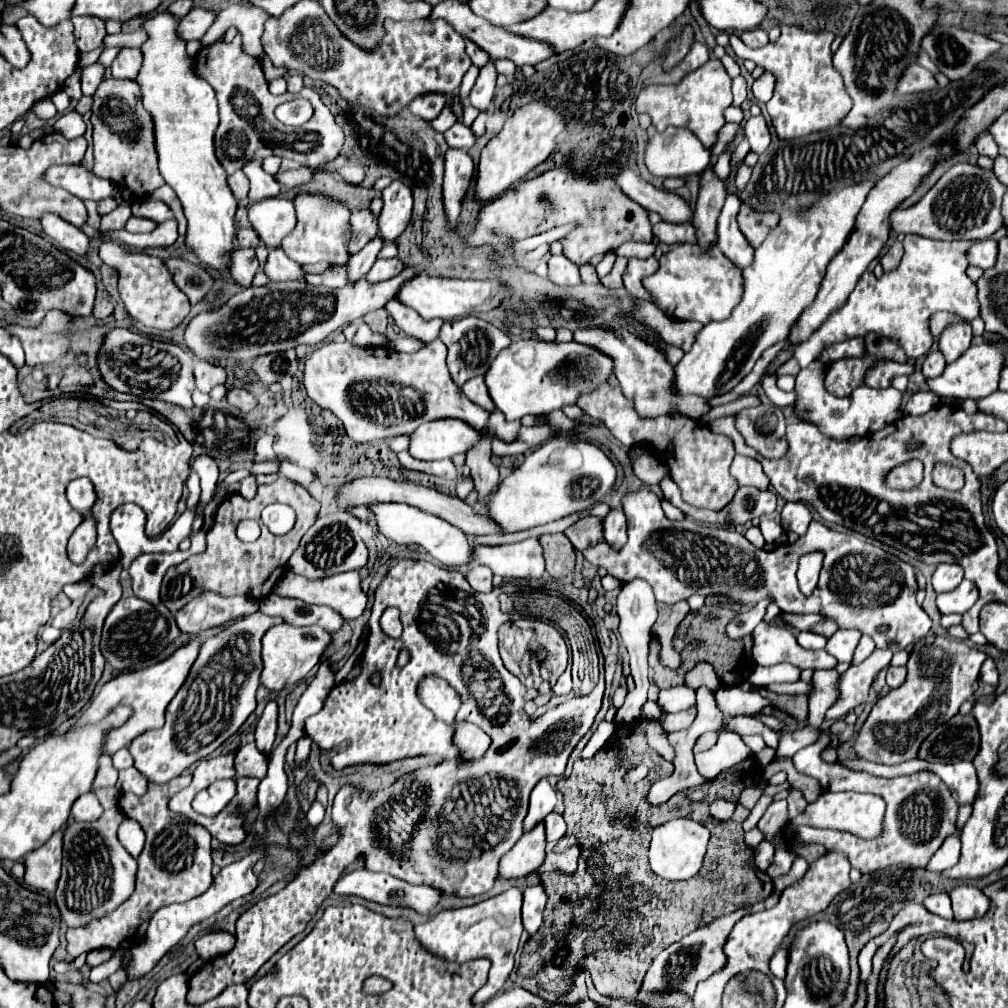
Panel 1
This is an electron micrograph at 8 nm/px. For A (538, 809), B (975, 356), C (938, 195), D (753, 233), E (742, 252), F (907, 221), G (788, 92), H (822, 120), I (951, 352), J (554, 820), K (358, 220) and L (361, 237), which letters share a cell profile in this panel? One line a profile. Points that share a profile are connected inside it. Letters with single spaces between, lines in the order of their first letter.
A
B
C F
D
E
G H
I
J
K L

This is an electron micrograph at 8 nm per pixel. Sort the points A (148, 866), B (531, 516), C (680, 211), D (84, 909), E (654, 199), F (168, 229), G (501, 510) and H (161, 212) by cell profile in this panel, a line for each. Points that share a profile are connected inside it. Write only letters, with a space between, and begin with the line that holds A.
A
B G
C E
D
F
H

